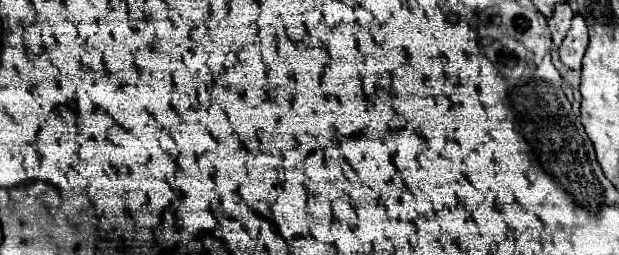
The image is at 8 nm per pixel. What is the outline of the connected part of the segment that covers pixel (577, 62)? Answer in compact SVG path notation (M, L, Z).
M576 16L572 20L572 28L566 34L562 46L560 46L560 62L568 66L570 70L580 70L582 68L582 58L588 46L588 28L582 16Z

